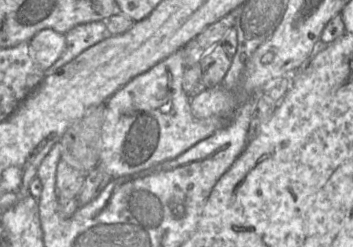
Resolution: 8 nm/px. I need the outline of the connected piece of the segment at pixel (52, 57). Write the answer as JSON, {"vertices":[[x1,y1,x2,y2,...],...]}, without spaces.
{"vertices":[[42,29,28,42,39,68,47,71,66,49,65,34,52,29]]}

